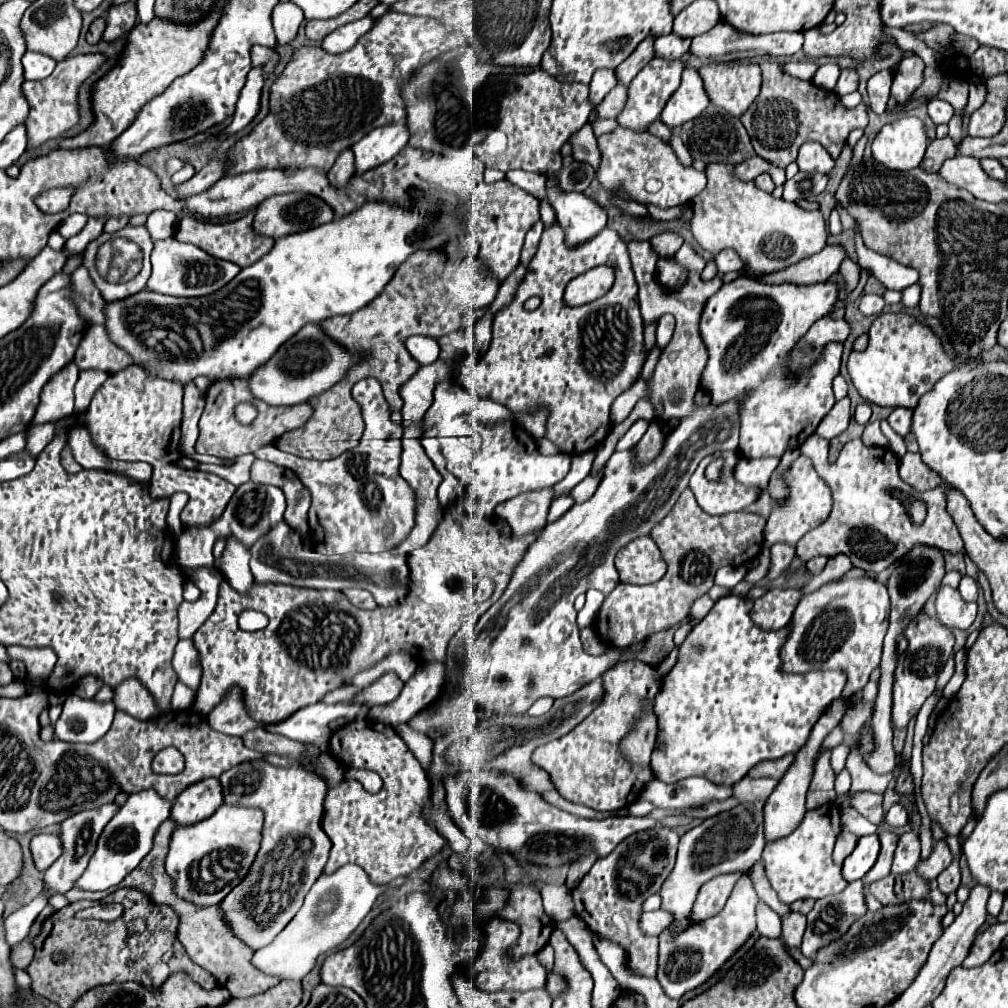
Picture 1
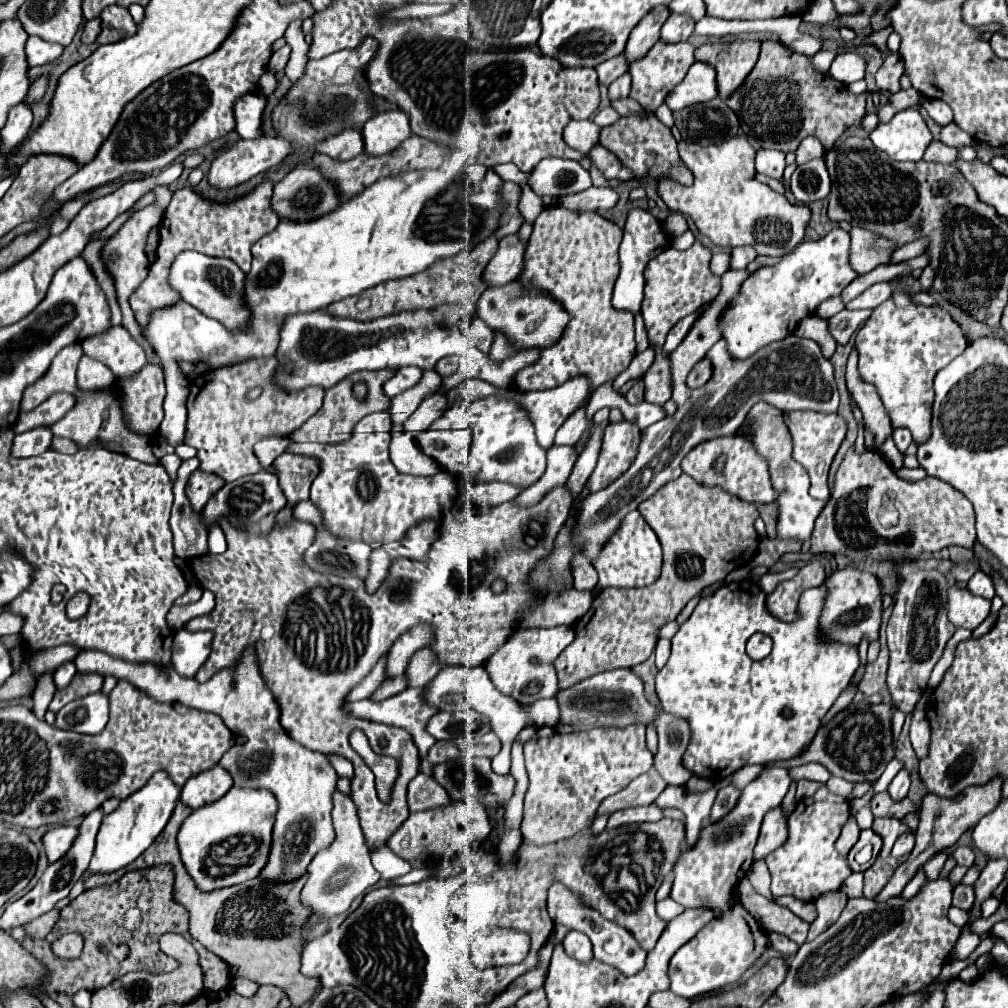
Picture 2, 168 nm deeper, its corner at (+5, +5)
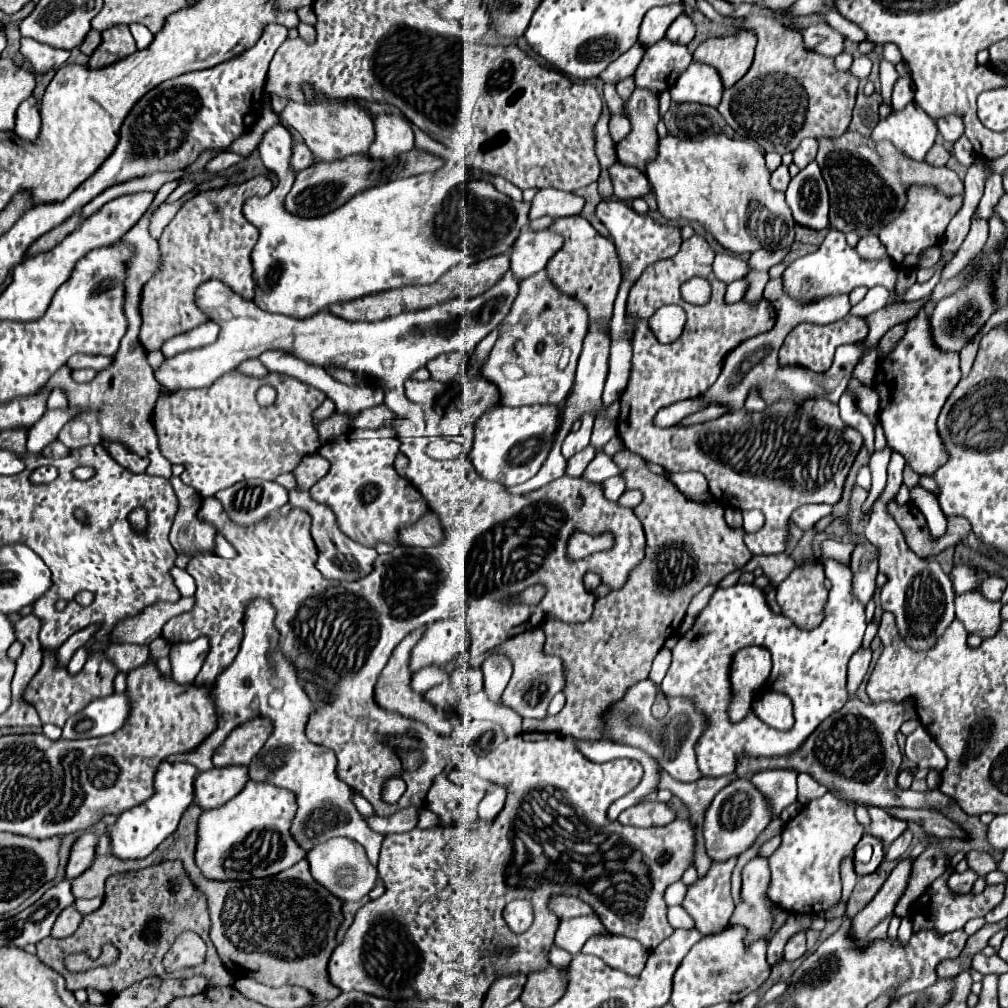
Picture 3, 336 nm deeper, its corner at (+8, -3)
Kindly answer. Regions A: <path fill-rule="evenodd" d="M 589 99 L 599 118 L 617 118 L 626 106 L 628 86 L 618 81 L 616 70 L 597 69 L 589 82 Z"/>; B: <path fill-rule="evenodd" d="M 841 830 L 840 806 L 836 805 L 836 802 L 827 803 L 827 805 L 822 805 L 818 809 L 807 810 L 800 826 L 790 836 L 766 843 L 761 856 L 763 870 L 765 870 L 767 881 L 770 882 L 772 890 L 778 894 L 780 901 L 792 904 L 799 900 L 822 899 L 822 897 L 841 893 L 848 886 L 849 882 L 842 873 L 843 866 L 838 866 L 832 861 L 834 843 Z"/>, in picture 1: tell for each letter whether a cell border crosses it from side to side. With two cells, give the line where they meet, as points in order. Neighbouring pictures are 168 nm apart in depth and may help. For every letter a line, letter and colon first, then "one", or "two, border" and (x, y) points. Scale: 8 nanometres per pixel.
A: two, border (619, 82), (603, 97), (597, 106)
B: one

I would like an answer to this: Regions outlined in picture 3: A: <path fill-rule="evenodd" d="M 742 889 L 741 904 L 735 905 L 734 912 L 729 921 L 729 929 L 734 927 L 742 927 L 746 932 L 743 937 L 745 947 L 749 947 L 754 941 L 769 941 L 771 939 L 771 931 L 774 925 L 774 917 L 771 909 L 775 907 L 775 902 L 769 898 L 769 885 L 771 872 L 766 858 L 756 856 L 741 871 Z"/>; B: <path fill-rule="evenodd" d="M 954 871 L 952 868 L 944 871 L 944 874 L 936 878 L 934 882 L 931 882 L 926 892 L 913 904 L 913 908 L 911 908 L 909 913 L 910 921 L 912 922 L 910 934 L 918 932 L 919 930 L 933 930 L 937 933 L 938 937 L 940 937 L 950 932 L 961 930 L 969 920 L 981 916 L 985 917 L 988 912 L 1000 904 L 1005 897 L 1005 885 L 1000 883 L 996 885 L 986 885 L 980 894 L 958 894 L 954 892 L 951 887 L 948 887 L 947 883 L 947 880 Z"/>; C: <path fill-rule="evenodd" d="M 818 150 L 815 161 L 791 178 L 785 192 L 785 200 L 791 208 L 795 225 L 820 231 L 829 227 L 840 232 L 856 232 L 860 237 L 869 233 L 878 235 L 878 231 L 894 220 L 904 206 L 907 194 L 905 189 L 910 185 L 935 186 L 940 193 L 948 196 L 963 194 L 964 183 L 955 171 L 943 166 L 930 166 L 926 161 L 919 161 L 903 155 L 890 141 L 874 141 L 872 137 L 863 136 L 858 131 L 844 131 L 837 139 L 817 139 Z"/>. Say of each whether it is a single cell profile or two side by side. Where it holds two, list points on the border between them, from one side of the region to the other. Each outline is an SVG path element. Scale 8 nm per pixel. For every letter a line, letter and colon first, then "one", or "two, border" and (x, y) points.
A: one
B: one
C: two, border (815, 160), (828, 192), (828, 220), (830, 226)

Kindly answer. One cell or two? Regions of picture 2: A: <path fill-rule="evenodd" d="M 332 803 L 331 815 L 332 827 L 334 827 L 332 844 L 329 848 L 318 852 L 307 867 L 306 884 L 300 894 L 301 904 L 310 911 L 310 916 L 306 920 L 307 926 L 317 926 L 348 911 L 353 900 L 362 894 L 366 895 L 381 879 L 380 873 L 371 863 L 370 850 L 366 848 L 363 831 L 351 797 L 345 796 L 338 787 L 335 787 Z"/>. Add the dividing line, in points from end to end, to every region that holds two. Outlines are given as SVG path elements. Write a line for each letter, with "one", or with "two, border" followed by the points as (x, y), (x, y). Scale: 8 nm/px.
A: one

